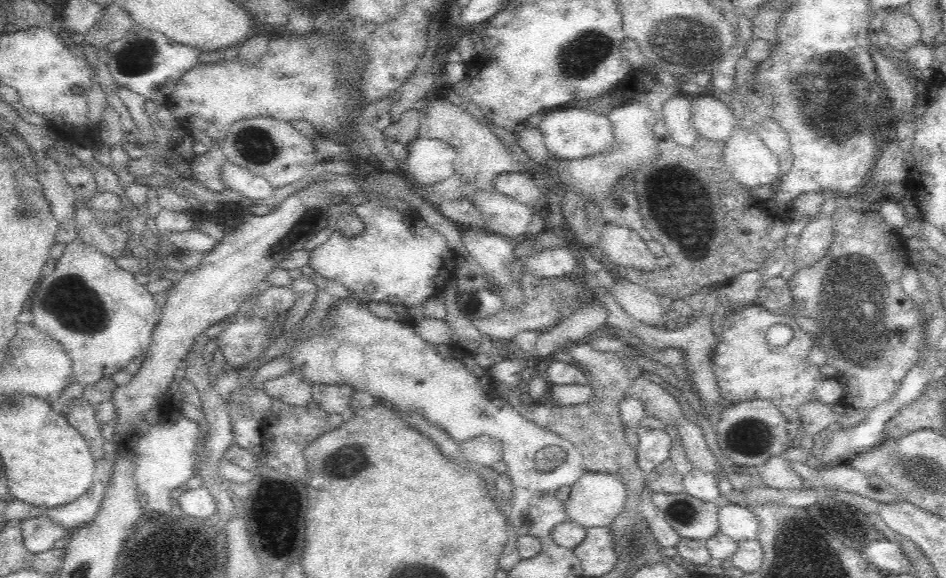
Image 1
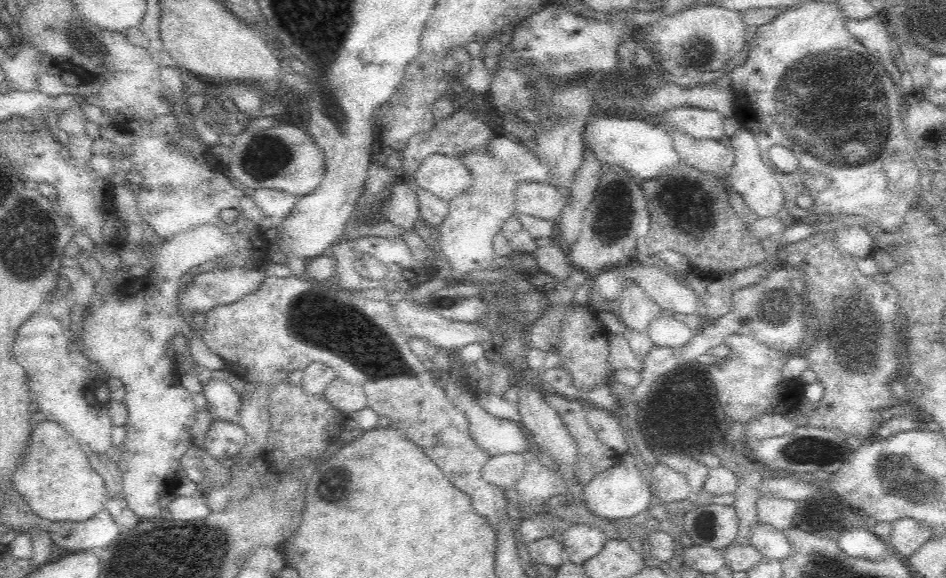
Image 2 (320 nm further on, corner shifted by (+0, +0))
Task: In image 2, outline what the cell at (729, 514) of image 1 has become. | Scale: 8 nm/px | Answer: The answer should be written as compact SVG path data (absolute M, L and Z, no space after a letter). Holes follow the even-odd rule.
M757 523L751 536L751 545L762 553L764 559L784 560L791 553L791 544L785 531Z

